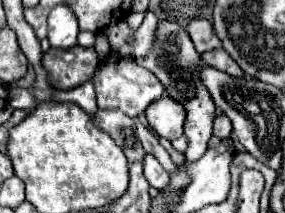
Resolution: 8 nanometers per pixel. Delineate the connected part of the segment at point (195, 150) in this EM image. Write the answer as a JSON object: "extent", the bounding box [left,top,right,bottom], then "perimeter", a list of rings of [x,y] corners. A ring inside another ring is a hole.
{"extent":[137,20,215,162],"perimeter":[[[163,20],[157,26],[155,38],[153,38],[153,48],[149,48],[149,52],[137,60],[141,66],[145,66],[147,70],[151,70],[159,82],[165,86],[167,94],[181,102],[187,118],[185,118],[185,136],[189,138],[189,148],[185,150],[185,162],[193,162],[199,160],[205,150],[207,150],[207,142],[211,138],[211,130],[213,130],[213,118],[215,118],[215,104],[213,98],[209,96],[209,92],[205,92],[205,84],[201,84],[201,80],[197,80],[197,64],[199,62],[199,54],[193,48],[193,42],[187,34],[187,30],[181,24]]]}

